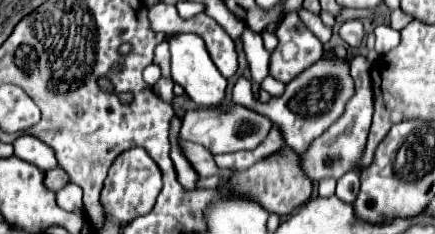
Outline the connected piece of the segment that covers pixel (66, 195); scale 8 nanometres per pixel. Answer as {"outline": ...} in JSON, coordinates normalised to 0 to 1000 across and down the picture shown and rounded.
{"outline":[[[154,782],[149,808],[136,808],[131,816],[131,868],[140,893],[168,910],[168,902],[186,902],[191,893],[191,868],[186,868],[186,799],[168,791],[168,782]]]}

